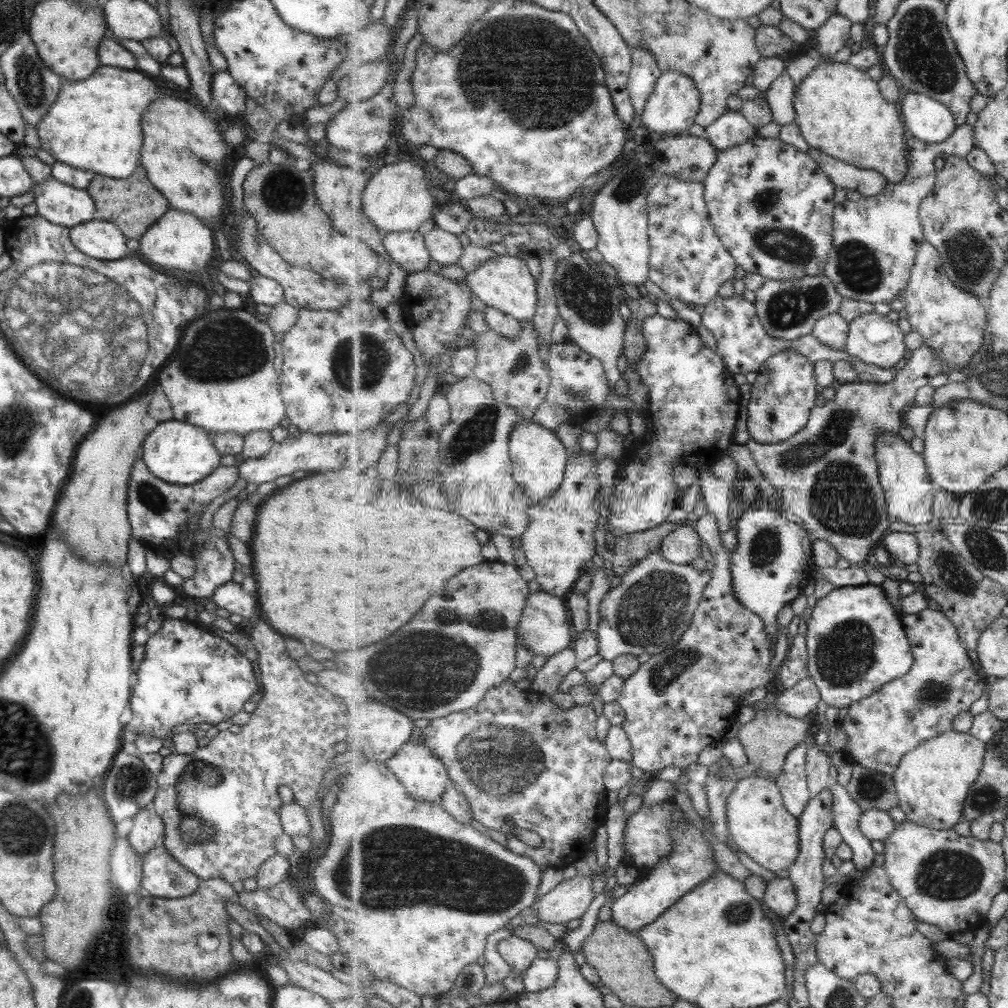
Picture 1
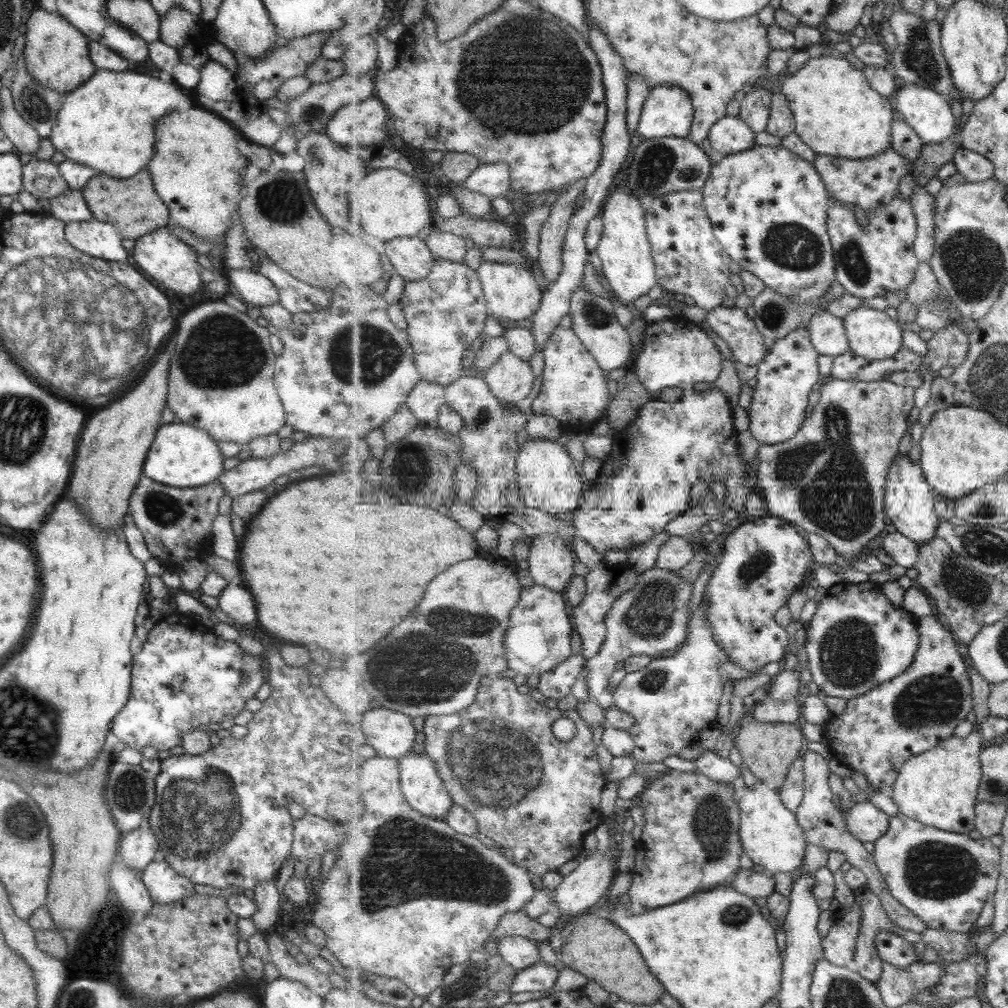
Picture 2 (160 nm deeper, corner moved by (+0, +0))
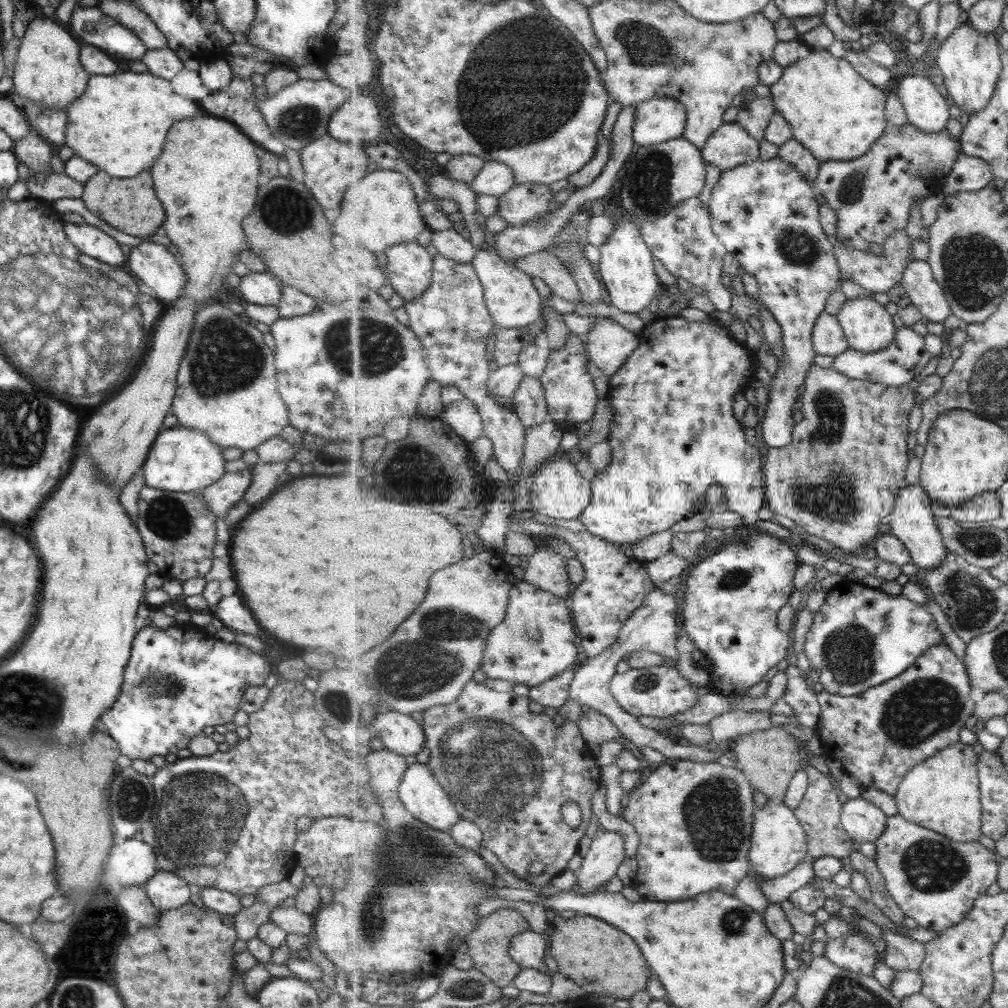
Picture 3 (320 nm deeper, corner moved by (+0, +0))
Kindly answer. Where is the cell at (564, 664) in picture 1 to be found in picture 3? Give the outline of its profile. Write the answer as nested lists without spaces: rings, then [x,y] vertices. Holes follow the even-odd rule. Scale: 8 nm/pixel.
[[[567,671],[543,685],[530,687],[530,700],[538,702],[544,707],[558,709],[570,699],[570,688],[574,671]]]

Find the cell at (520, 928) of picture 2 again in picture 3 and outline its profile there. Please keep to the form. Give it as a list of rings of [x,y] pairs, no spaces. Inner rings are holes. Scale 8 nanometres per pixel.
[[[503,908],[484,916],[476,922],[477,930],[467,937],[466,951],[475,961],[475,966],[486,974],[497,986],[512,986],[518,974],[525,970],[518,965],[510,953],[510,945],[513,938],[521,932],[532,929],[532,924],[517,909]]]

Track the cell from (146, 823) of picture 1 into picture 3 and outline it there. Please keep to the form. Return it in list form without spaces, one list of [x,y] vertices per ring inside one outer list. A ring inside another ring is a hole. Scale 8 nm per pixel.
[[[140,837],[115,841],[109,849],[102,874],[103,888],[107,887],[107,881],[112,882],[112,890],[139,887],[149,881],[155,872],[157,867],[153,850]]]

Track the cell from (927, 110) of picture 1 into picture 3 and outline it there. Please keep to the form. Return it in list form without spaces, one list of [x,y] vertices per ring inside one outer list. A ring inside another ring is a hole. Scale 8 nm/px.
[[[902,71],[901,82],[893,87],[906,108],[911,124],[928,133],[940,133],[947,128],[951,120],[950,105],[931,80]]]

